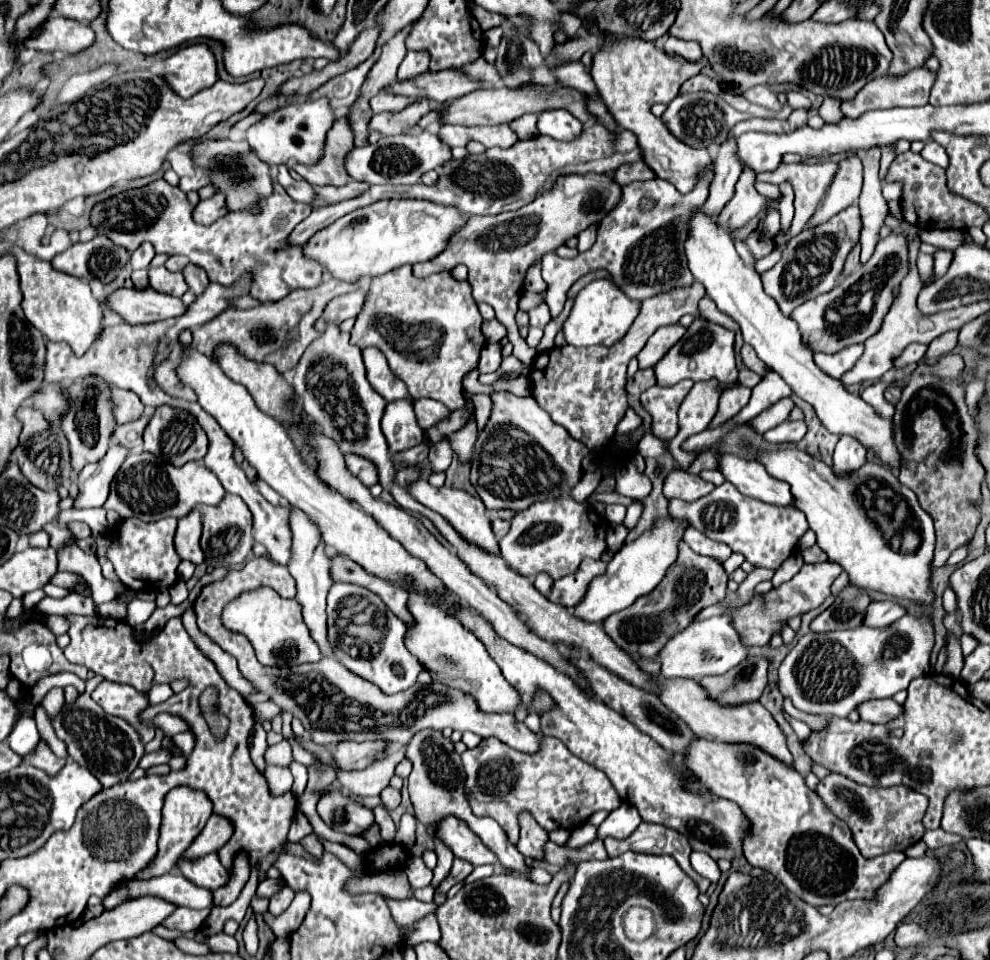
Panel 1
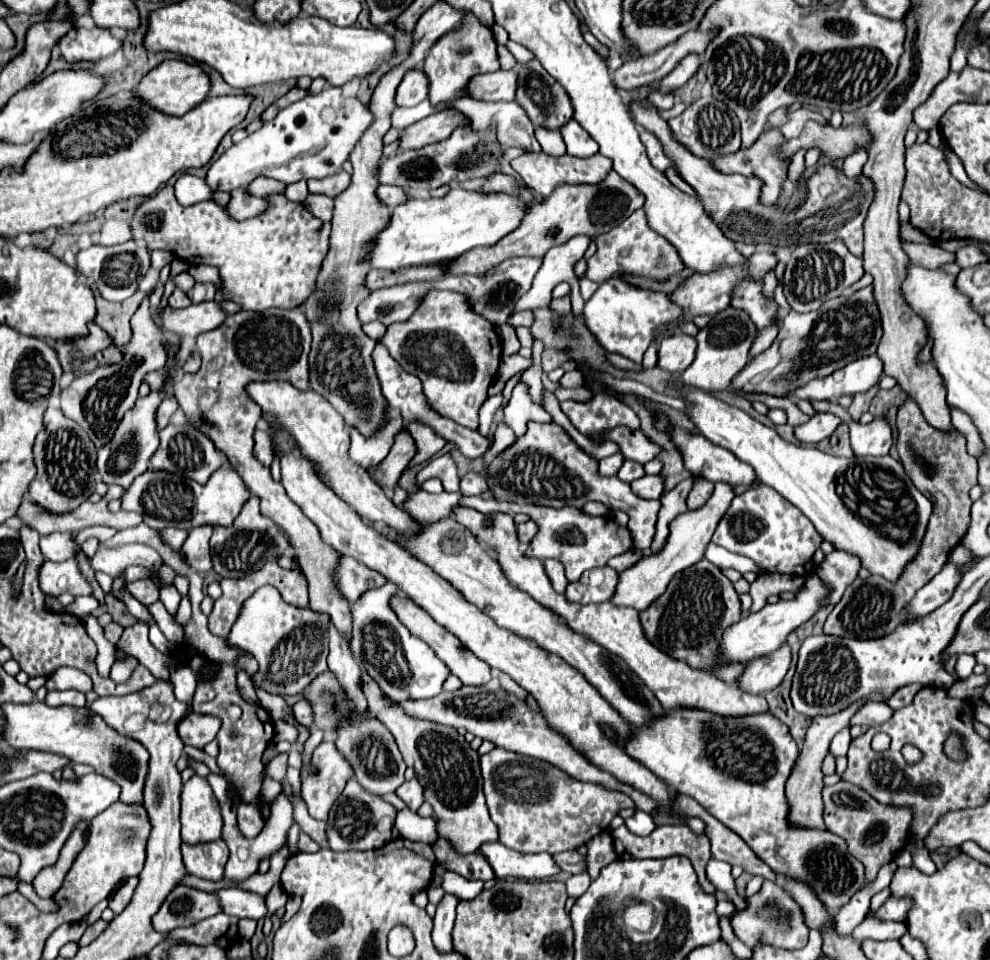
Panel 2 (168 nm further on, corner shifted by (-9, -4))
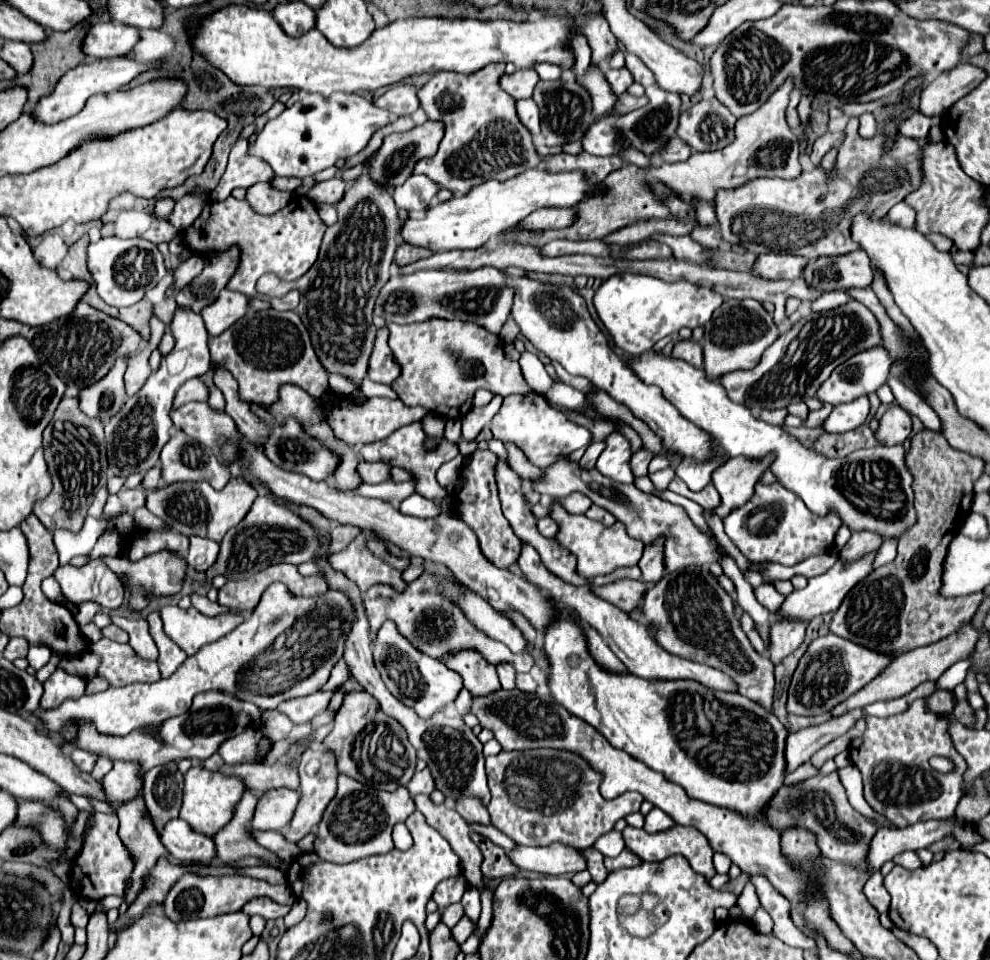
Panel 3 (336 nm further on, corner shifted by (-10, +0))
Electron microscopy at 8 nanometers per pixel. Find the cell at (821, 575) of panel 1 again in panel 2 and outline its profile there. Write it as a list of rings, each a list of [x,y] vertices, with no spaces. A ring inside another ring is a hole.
[[[834,550],[824,558],[824,562],[818,568],[820,568],[820,578],[832,586],[828,604],[834,606],[840,602],[848,584],[852,584],[858,578],[862,564],[856,554],[850,554],[846,550]]]

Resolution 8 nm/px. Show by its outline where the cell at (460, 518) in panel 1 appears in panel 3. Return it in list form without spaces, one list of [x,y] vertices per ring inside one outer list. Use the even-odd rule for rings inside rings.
[[[523,542],[521,544],[521,554],[517,558],[517,566],[519,570],[523,572],[523,576],[535,584],[537,588],[541,588],[543,592],[547,592],[551,598],[555,598],[557,604],[565,606],[565,608],[571,608],[575,610],[591,628],[595,628],[603,640],[609,644],[609,648],[617,654],[617,658],[629,668],[631,674],[635,676],[641,676],[645,680],[697,680],[699,684],[707,686],[707,688],[713,688],[713,690],[723,690],[723,692],[737,692],[737,684],[733,684],[733,680],[729,680],[729,676],[725,676],[725,672],[717,670],[717,668],[711,668],[707,664],[699,664],[699,662],[693,662],[693,660],[685,660],[685,658],[679,658],[679,656],[673,656],[669,652],[665,652],[653,636],[649,636],[647,628],[639,622],[635,622],[627,612],[623,612],[621,608],[617,608],[615,604],[595,596],[589,586],[571,586],[571,584],[565,584],[561,578],[557,578],[555,574],[551,574],[543,562],[539,560],[539,554],[537,550]]]

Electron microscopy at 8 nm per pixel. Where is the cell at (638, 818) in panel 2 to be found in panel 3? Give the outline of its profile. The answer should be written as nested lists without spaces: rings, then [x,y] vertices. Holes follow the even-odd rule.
[[[653,808],[647,816],[645,816],[645,826],[643,830],[645,832],[661,832],[661,830],[667,830],[671,828],[675,822],[671,816],[667,816],[663,810],[659,808]]]

